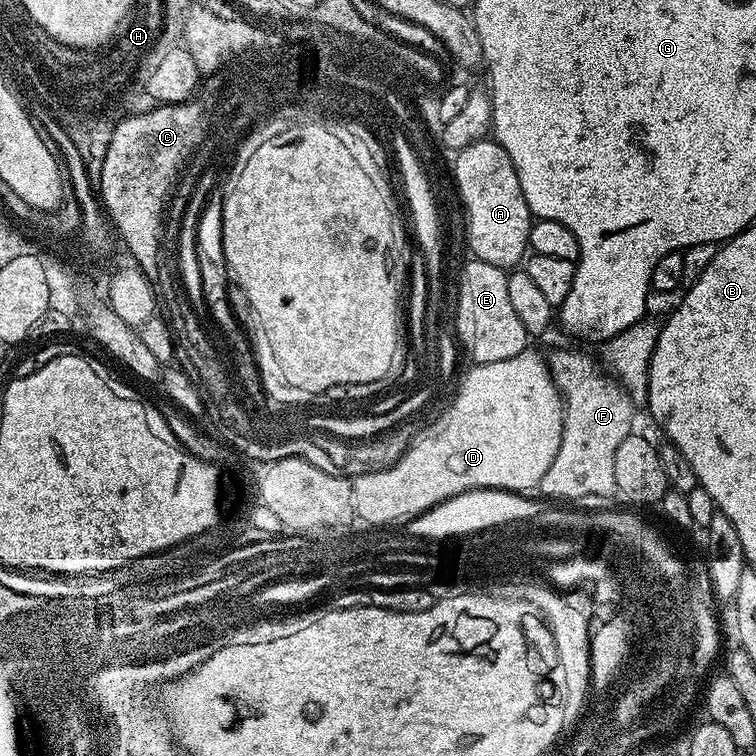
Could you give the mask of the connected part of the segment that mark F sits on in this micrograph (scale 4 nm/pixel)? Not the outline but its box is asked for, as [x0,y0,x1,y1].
[539,348,633,502]

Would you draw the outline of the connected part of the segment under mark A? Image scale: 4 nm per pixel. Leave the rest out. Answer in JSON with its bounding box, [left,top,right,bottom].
[454,138,534,270]

